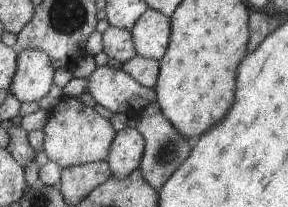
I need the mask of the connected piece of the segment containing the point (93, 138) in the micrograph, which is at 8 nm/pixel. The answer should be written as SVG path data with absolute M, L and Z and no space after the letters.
M63 96L62 100L48 111L49 118L44 125L43 151L54 164L68 168L86 163L107 161L114 138L112 124L102 118L94 108L84 106L84 103L74 97Z

